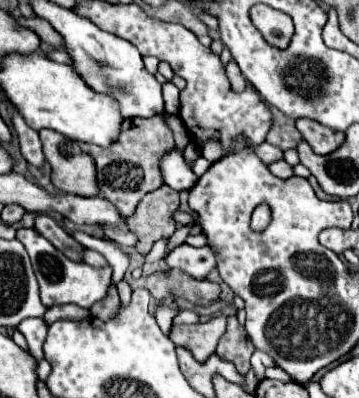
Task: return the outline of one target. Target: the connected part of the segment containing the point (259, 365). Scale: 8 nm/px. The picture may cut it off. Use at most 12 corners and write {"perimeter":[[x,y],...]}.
{"perimeter":[[254,351],[252,369],[258,381],[274,365],[268,353]]}

